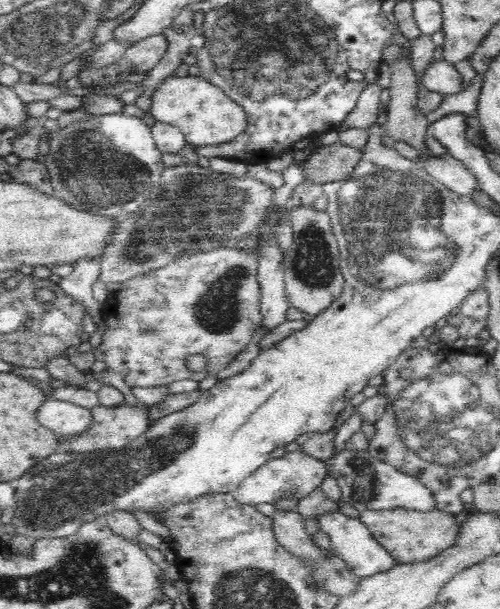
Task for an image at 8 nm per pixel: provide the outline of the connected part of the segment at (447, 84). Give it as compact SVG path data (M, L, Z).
M432 61L421 76L423 87L426 90L453 95L463 91L466 84L463 84L461 76L455 65L446 61Z

